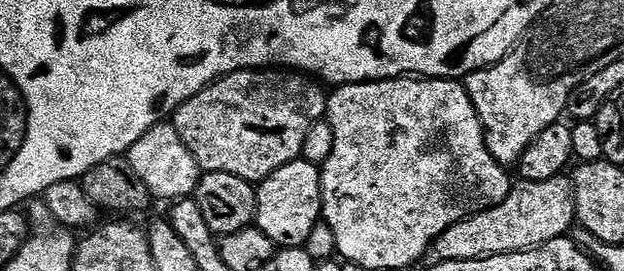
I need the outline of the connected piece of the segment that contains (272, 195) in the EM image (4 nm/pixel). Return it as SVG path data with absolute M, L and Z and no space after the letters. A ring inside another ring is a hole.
M301 159L280 167L258 186L256 227L272 239L275 247L300 249L305 246L312 227L322 221L322 171L319 166Z

